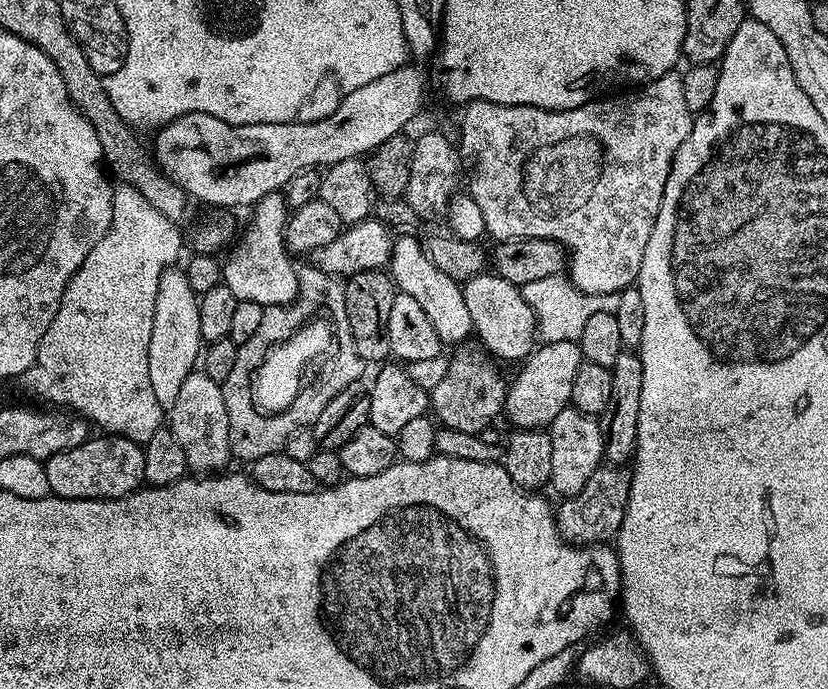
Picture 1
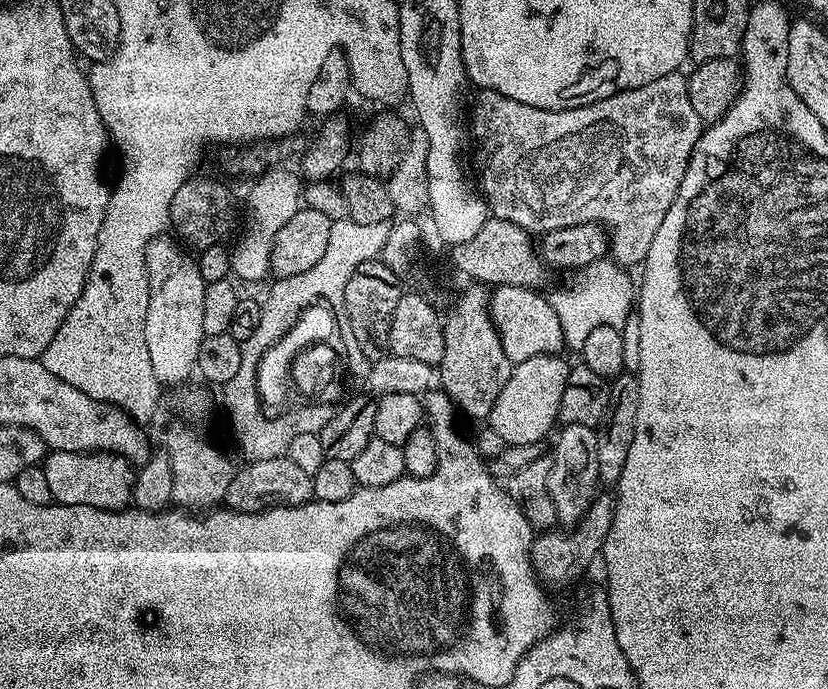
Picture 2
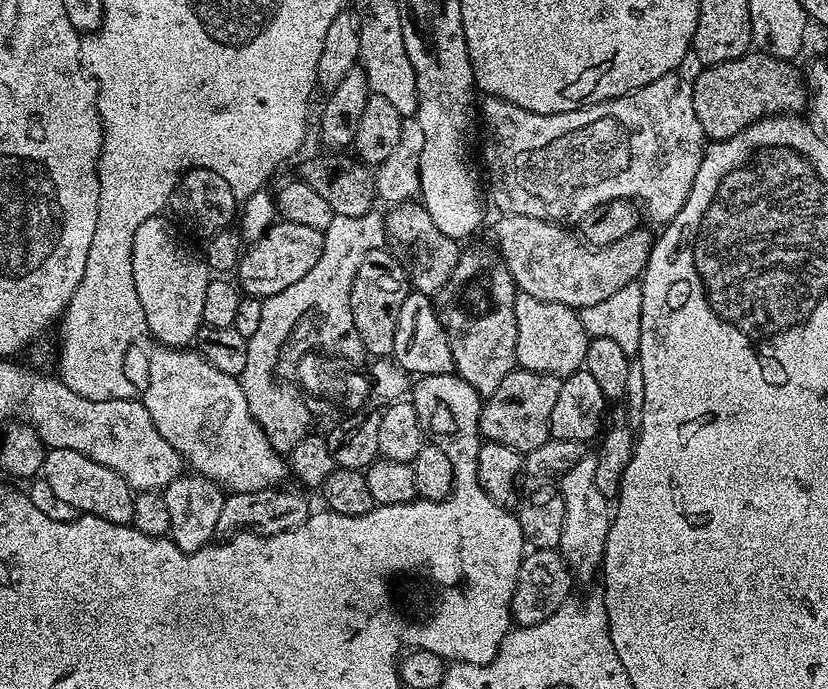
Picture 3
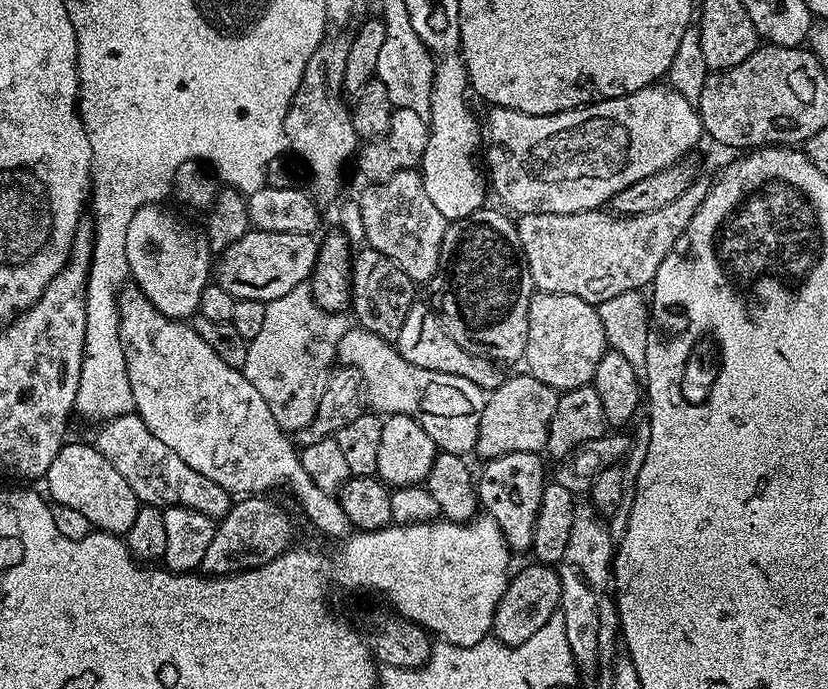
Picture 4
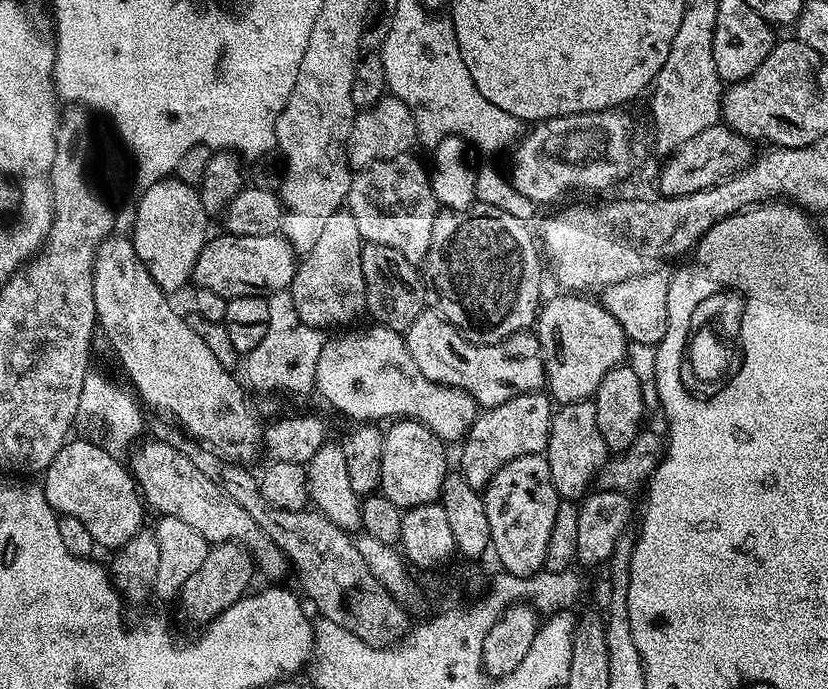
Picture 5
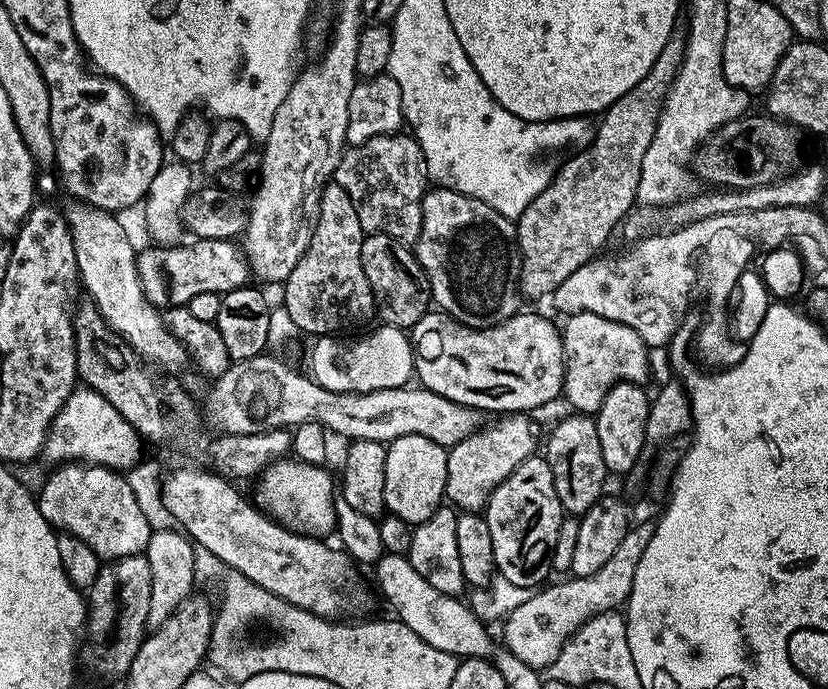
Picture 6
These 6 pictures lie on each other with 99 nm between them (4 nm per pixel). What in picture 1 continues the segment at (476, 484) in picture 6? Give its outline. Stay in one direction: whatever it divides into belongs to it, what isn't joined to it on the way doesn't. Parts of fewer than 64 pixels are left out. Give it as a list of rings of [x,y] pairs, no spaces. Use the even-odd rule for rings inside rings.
[[[574,341],[541,343],[519,365],[520,373],[508,384],[503,415],[516,430],[544,430],[572,402],[572,383],[578,374],[582,357]]]

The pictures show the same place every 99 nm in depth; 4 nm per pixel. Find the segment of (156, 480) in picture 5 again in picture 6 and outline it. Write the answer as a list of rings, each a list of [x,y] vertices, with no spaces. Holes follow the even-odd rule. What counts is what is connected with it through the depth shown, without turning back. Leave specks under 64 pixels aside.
[[[176,468],[163,479],[162,500],[189,540],[210,550],[214,558],[250,578],[262,590],[270,590],[270,594],[302,610],[329,618],[352,618],[355,612],[367,610],[372,596],[360,577],[361,569],[347,552],[277,524],[249,497],[248,501],[231,479],[207,471]]]

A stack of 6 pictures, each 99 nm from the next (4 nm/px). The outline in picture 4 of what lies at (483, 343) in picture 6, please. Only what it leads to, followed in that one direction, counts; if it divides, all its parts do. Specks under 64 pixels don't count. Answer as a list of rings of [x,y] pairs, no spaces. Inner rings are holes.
[[[417,302],[406,314],[406,322],[402,322],[402,330],[394,341],[400,356],[406,362],[414,362],[414,366],[422,366],[422,370],[438,370],[442,374],[458,374],[458,378],[470,378],[482,389],[491,390],[499,386],[502,373],[493,361],[470,354],[458,346],[445,332],[439,316],[432,311],[427,303]]]

